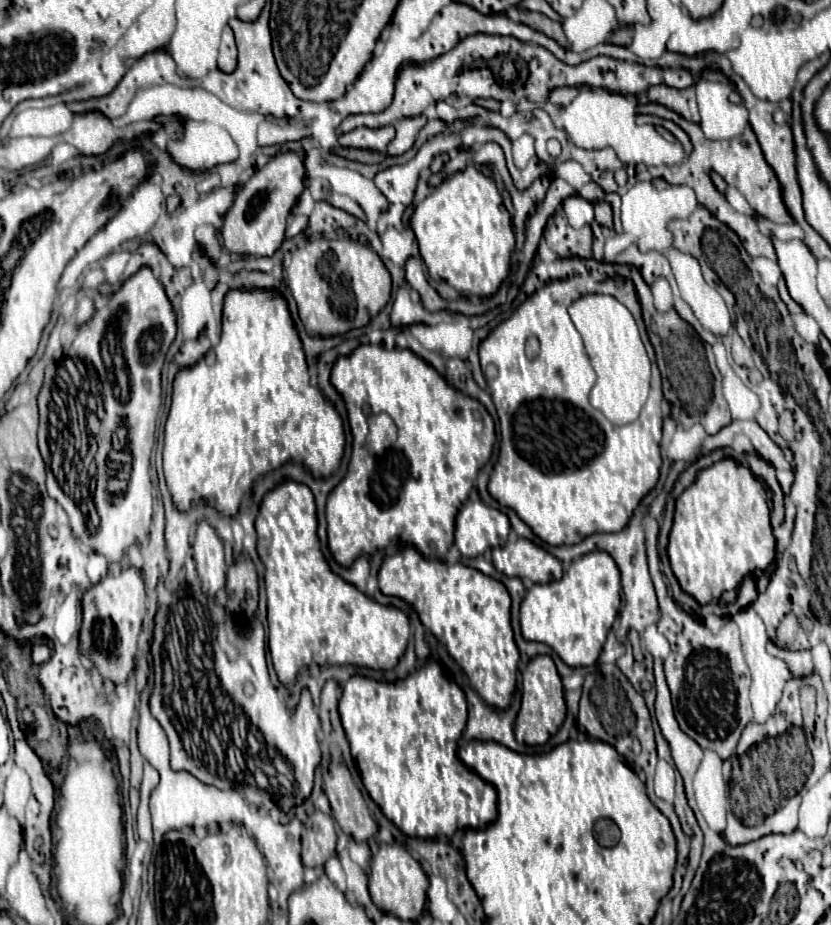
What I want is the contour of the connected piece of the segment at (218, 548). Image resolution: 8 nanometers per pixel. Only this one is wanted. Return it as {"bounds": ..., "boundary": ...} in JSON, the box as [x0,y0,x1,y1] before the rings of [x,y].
{"bounds":[194,523,226,597],"boundary":[[[200,523],[194,539],[194,561],[200,575],[202,593],[216,597],[216,593],[226,585],[226,563],[224,563],[224,547],[216,531],[208,523]]]}

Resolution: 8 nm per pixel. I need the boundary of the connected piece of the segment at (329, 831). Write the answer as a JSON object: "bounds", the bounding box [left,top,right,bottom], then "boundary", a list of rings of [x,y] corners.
{"bounds":[302,811,336,867],"boundary":[[[314,811],[302,833],[302,863],[306,867],[324,867],[336,853],[334,819],[322,811]]]}

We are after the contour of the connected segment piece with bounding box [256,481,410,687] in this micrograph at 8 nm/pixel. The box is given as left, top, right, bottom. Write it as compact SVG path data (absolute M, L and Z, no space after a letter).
M284 481L266 493L256 517L256 531L268 593L268 647L282 685L296 683L302 667L312 663L390 671L400 661L410 639L408 617L400 609L376 603L332 573L318 545L316 505L306 485Z

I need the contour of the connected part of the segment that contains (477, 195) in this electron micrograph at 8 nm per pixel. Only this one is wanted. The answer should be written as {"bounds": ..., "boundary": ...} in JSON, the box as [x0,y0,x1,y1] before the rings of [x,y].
{"bounds":[410,165,514,297],"boundary":[[[468,165],[464,171],[444,179],[442,185],[418,203],[410,227],[432,281],[446,281],[466,297],[486,297],[494,295],[506,279],[510,253],[514,249],[512,219],[494,179],[484,175],[478,167]]]}

